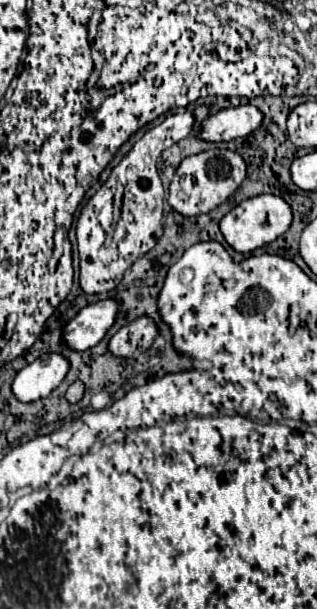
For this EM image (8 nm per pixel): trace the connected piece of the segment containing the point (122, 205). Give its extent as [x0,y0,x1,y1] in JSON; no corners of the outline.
[77,111,195,293]

